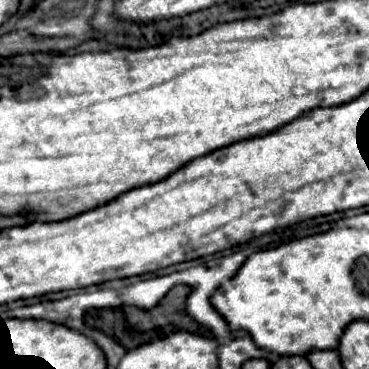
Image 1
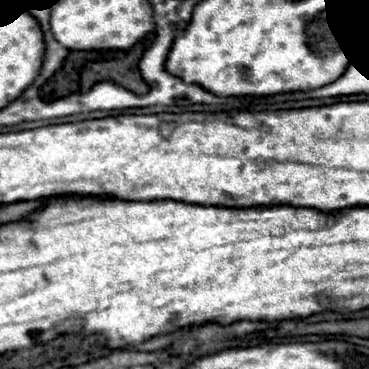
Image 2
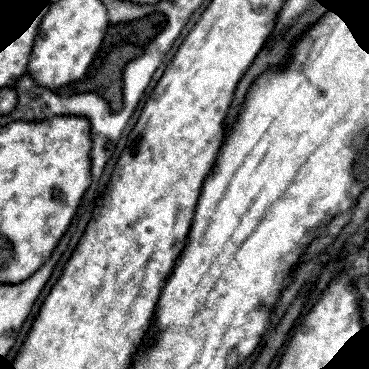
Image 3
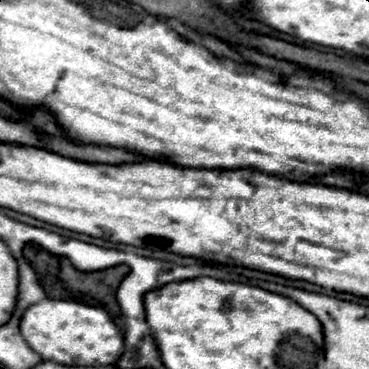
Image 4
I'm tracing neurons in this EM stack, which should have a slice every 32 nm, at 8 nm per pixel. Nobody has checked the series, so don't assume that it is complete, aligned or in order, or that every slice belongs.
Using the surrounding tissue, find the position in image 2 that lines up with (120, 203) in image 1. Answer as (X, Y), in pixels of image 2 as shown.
(117, 190)

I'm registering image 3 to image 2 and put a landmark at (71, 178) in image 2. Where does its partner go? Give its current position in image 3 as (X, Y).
(225, 79)

